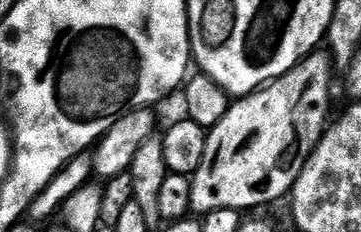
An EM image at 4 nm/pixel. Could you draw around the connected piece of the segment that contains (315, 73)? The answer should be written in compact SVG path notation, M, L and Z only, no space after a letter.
M316 49L310 55L304 57L293 69L289 69L289 73L285 73L280 79L274 79L272 83L259 88L258 91L251 92L249 95L236 98L232 102L230 109L225 113L225 117L221 117L221 121L217 121L217 125L207 131L205 157L201 157L201 165L191 179L192 210L197 213L206 213L217 209L233 209L243 213L246 212L246 207L263 207L266 203L277 202L282 195L284 198L294 187L297 177L303 172L303 166L311 158L311 152L315 150L315 144L318 143L323 136L325 128L328 126L329 118L327 119L327 114L331 111L331 74L335 70L337 70L337 67L333 62L332 56L327 51L326 53L323 52L323 49Z

